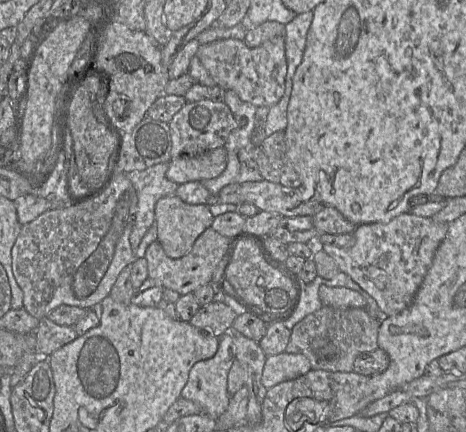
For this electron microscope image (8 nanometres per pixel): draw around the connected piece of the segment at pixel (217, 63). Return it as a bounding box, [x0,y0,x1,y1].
[196,37,287,107]

